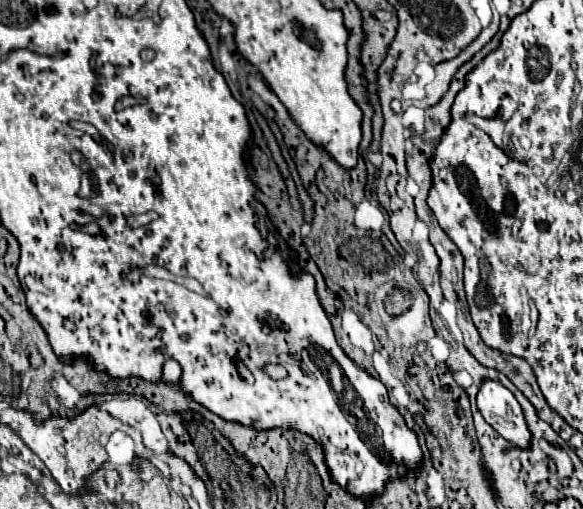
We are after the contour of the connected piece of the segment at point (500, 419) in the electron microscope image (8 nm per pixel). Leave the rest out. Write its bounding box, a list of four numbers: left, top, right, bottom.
[476,381,532,449]

